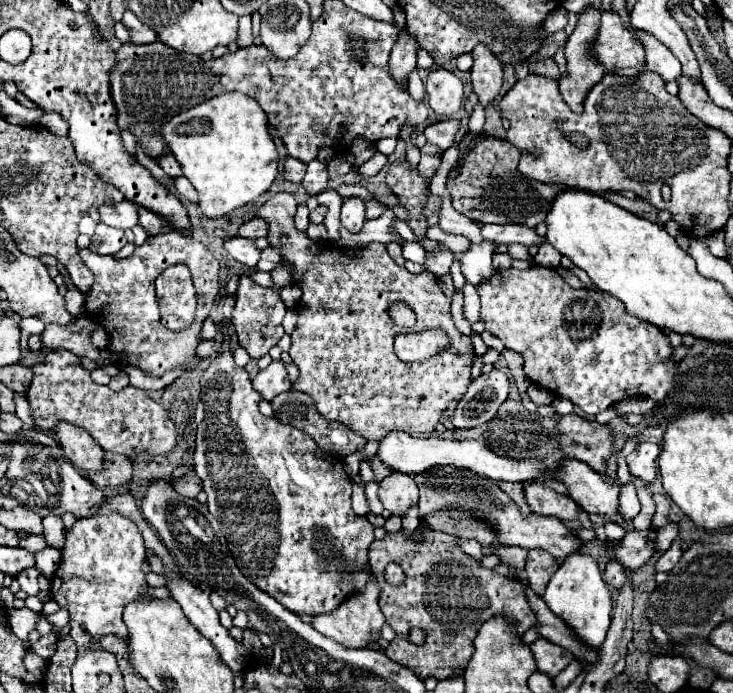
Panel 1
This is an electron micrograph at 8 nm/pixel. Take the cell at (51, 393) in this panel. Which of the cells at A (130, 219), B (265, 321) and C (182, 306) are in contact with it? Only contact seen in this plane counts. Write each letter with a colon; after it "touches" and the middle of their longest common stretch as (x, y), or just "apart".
A: apart
B: apart
C: apart

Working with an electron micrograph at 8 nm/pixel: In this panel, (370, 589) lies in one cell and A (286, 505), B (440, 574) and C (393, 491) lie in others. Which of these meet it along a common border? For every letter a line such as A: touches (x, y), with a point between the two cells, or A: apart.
A: touches (361, 588)
B: touches (379, 593)
C: apart

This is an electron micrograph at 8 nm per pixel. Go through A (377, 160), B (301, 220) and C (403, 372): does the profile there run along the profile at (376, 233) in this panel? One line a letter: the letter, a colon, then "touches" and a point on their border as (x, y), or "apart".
A: apart
B: apart
C: touches (378, 242)

